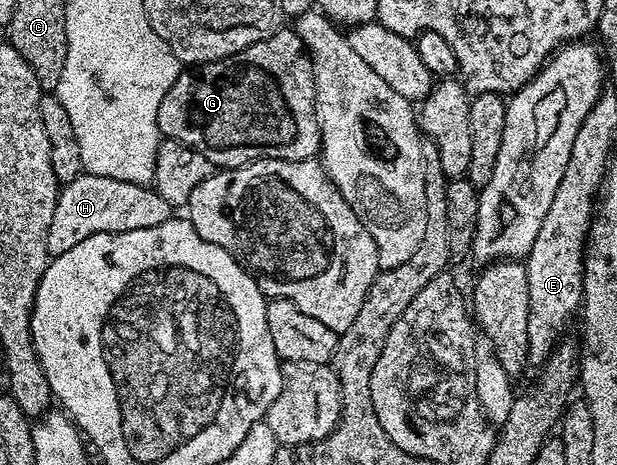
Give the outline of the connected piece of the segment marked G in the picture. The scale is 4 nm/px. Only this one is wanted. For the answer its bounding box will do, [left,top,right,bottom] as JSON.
[157,27,321,169]

